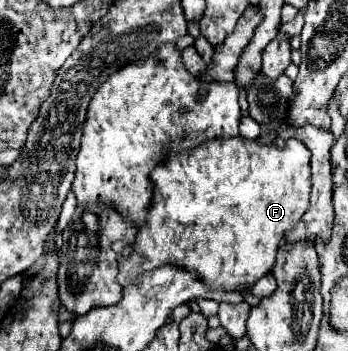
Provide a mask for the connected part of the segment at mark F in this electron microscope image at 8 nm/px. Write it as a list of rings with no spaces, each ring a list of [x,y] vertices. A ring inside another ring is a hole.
[[[240,135],[234,139],[210,139],[210,143],[200,143],[190,151],[180,151],[178,155],[170,155],[170,159],[162,159],[150,173],[150,179],[154,183],[150,215],[136,233],[132,253],[124,255],[128,247],[126,241],[116,241],[112,245],[120,261],[118,279],[136,279],[144,271],[174,263],[196,271],[210,287],[236,291],[240,287],[250,287],[258,277],[274,269],[280,241],[308,209],[310,151],[298,139],[288,139],[282,149],[276,145],[260,145]]]

